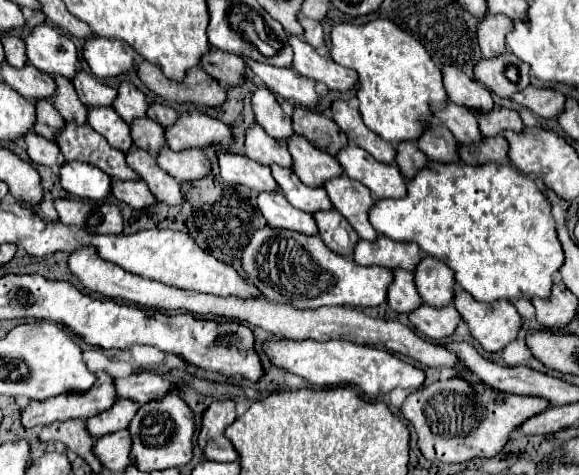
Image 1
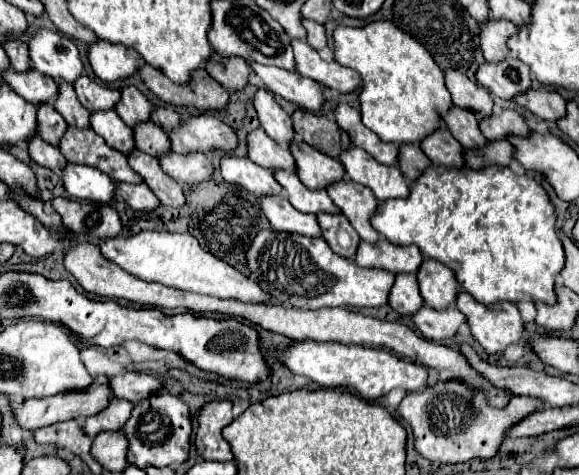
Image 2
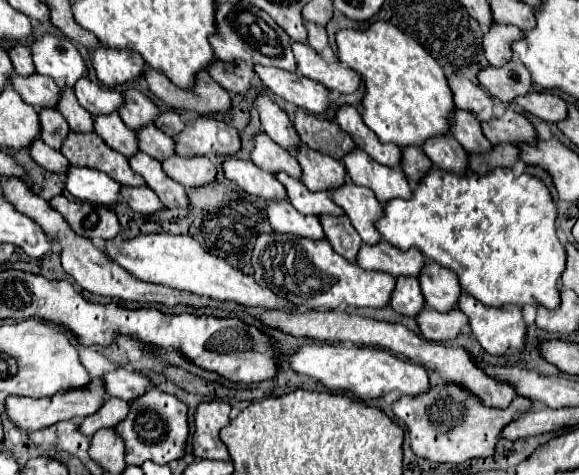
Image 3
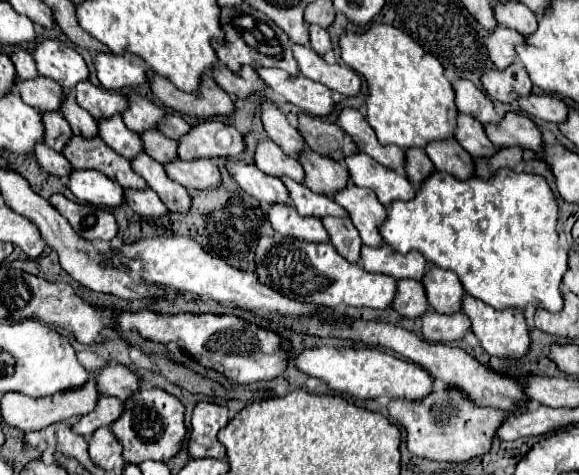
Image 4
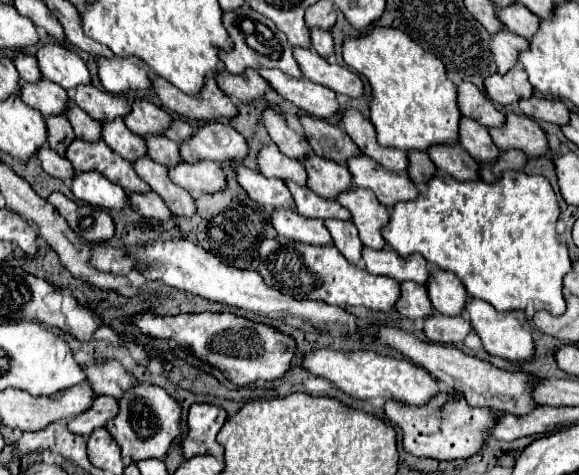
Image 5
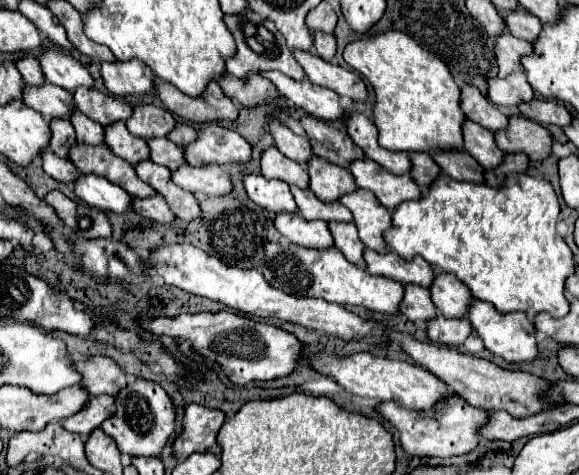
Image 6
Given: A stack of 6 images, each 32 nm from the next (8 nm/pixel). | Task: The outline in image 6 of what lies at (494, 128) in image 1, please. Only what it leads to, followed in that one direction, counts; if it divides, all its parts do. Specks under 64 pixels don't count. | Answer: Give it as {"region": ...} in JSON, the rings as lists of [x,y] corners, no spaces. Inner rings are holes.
{"region":[[[510,116],[508,128],[494,132],[494,140],[502,152],[524,152],[530,160],[544,160],[552,152],[550,132],[524,116]]]}

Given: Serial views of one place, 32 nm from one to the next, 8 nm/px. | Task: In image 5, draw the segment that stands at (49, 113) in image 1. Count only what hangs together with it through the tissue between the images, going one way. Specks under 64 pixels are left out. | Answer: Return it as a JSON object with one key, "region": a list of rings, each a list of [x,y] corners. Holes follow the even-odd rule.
{"region":[[[48,116],[46,118],[46,128],[48,128],[48,140],[46,140],[46,144],[54,152],[58,152],[60,156],[64,156],[68,144],[74,138],[70,122],[66,120],[66,116]]]}

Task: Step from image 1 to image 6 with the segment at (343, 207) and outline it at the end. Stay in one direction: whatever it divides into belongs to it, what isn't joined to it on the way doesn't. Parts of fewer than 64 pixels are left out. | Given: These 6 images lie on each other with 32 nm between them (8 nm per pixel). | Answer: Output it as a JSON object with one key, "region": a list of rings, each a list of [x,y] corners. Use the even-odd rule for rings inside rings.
{"region":[[[356,190],[352,194],[340,196],[338,200],[344,204],[352,216],[354,224],[360,232],[360,240],[364,242],[366,248],[372,248],[376,252],[386,252],[386,242],[384,242],[384,230],[390,228],[390,212],[372,196],[372,192],[366,190]]]}

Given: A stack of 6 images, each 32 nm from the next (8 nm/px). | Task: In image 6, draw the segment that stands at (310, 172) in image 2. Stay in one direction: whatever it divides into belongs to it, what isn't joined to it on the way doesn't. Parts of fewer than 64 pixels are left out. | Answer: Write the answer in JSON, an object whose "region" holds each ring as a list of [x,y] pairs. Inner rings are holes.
{"region":[[[314,156],[308,160],[310,174],[310,190],[326,202],[336,202],[340,196],[354,192],[358,186],[348,168],[340,168],[338,164],[328,164],[328,160],[320,160]]]}

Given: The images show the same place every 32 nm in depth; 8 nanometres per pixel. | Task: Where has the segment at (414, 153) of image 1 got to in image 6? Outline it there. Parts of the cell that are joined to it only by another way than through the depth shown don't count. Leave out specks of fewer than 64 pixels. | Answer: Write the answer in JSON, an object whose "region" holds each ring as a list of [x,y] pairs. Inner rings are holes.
{"region":[[[414,152],[410,160],[412,160],[412,174],[410,174],[412,180],[420,188],[428,188],[428,184],[432,184],[438,178],[438,172],[440,172],[438,164],[426,152]]]}

